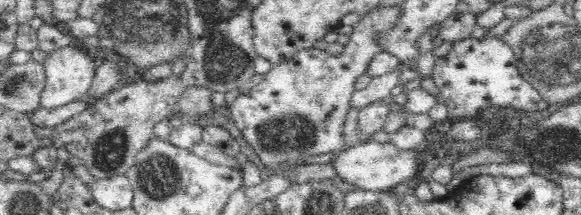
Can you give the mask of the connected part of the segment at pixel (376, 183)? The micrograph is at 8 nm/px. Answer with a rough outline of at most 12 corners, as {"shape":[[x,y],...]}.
{"shape":[[368,140],[337,154],[336,177],[380,191],[412,179],[427,150]]}

